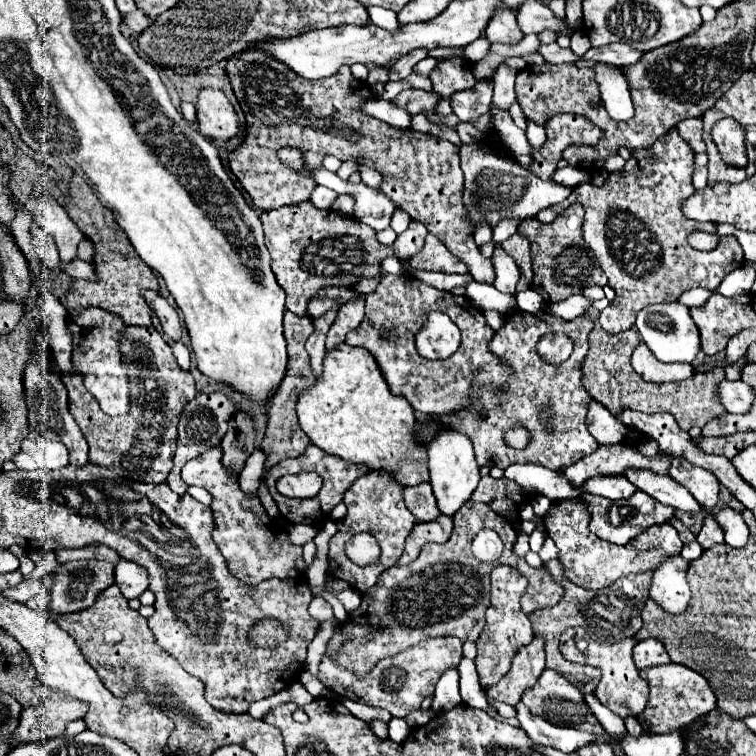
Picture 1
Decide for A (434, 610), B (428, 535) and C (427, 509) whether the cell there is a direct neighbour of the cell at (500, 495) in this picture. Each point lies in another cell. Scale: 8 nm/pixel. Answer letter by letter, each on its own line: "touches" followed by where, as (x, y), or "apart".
A: touches (490, 508)
B: apart
C: apart

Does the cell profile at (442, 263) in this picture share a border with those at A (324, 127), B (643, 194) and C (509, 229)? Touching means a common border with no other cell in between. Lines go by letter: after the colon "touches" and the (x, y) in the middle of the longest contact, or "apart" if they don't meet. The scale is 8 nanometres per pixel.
A: touches (449, 250)
B: apart
C: apart

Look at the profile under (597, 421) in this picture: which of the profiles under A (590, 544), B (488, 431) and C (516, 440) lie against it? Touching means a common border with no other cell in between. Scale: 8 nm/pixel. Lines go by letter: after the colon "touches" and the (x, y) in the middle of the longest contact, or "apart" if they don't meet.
A: apart
B: touches (587, 426)
C: apart

